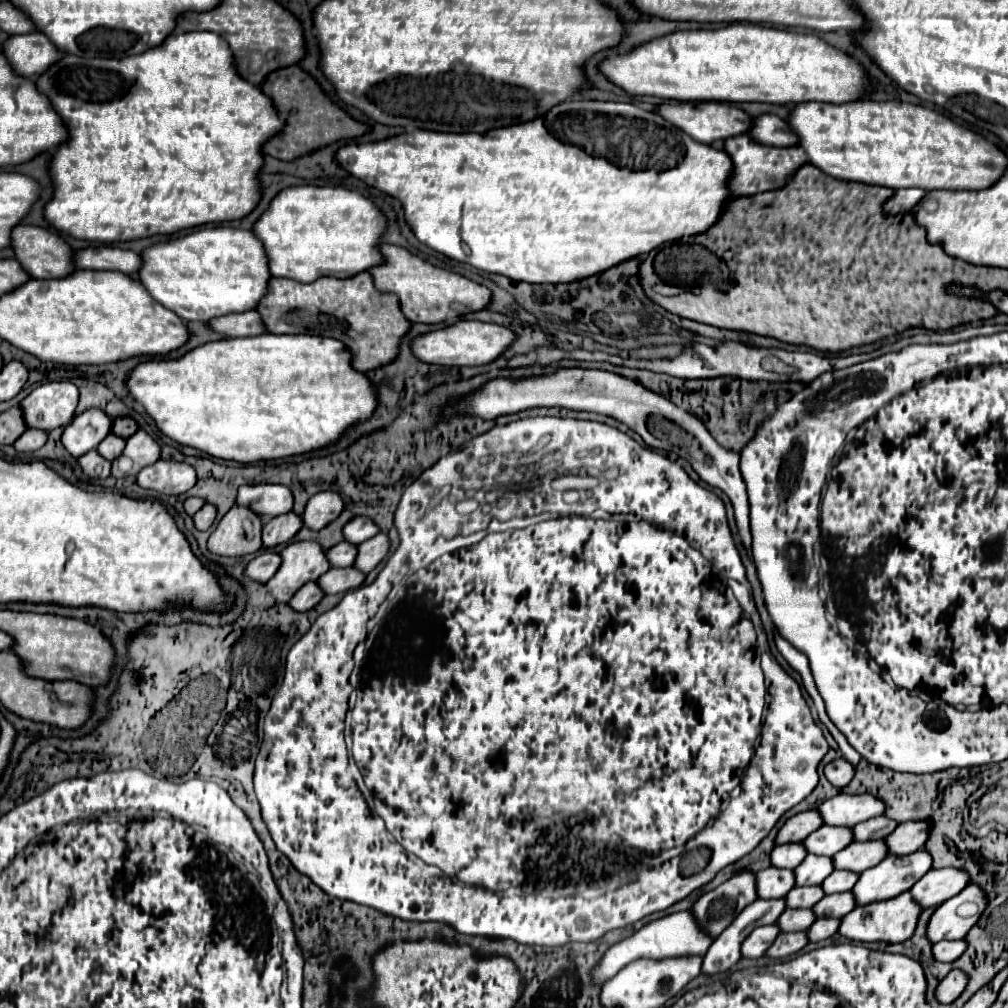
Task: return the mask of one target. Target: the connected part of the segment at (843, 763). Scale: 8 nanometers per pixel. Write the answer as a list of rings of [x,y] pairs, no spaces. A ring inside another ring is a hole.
[[[837,758],[837,760],[829,762],[829,764],[823,768],[823,772],[825,772],[825,778],[827,778],[833,786],[843,788],[843,786],[847,786],[847,784],[851,782],[851,778],[853,778],[853,774],[855,774],[855,768],[853,768],[845,758]]]

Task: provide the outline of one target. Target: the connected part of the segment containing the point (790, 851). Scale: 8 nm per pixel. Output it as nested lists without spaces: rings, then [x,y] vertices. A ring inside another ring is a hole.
[[[783,844],[783,846],[775,846],[771,852],[771,866],[775,868],[797,868],[803,858],[807,856],[805,848],[801,844]]]

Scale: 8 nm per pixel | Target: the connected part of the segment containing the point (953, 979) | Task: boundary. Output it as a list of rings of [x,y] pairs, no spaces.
[[[951,970],[935,988],[935,998],[941,1004],[951,1004],[967,984],[967,976],[961,970]]]

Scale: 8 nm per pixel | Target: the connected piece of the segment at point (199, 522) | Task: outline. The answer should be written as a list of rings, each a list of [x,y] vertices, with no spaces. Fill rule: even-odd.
[[[205,504],[197,514],[193,514],[193,526],[197,530],[207,530],[215,520],[215,506],[213,504]]]

